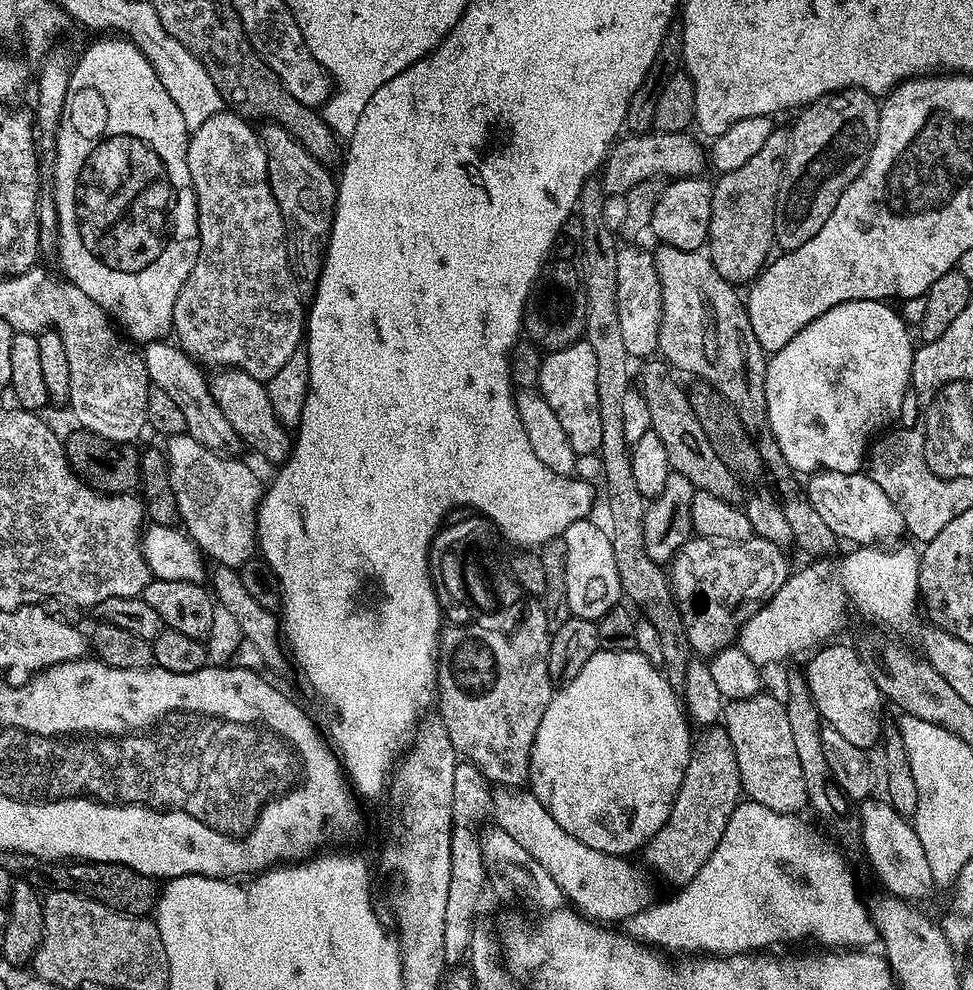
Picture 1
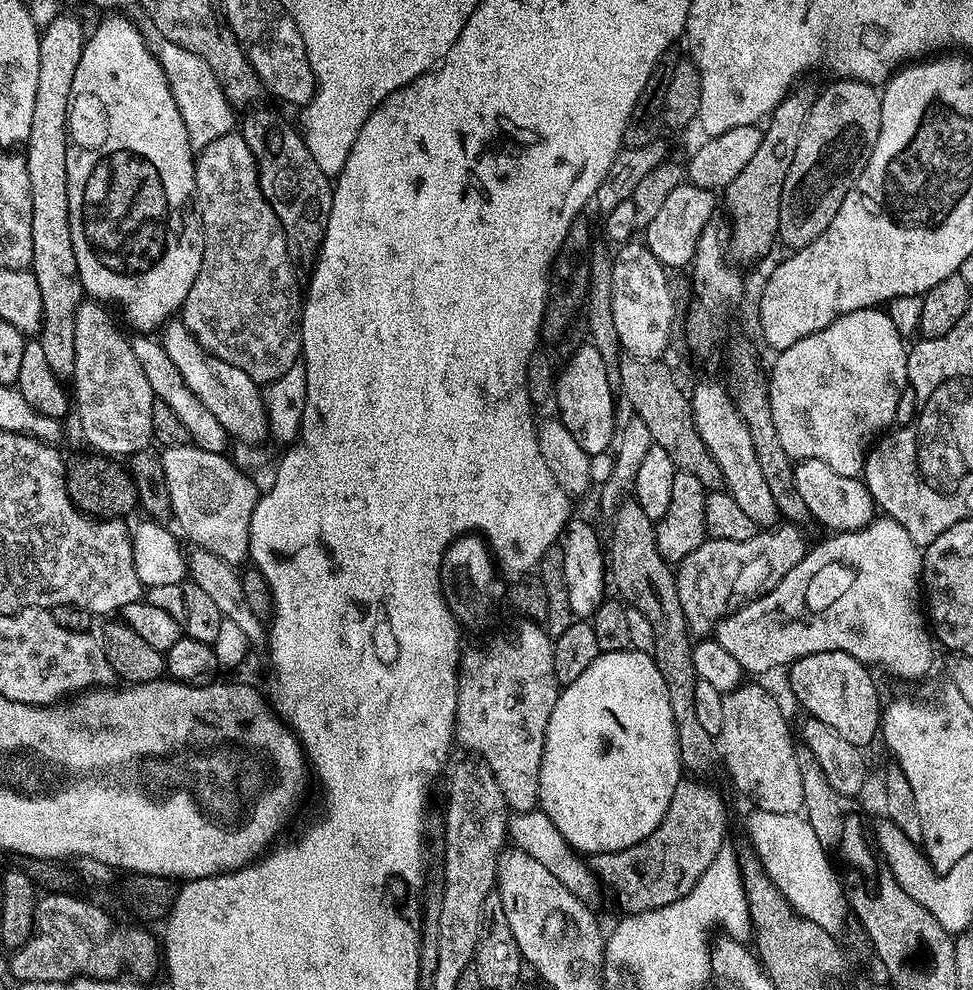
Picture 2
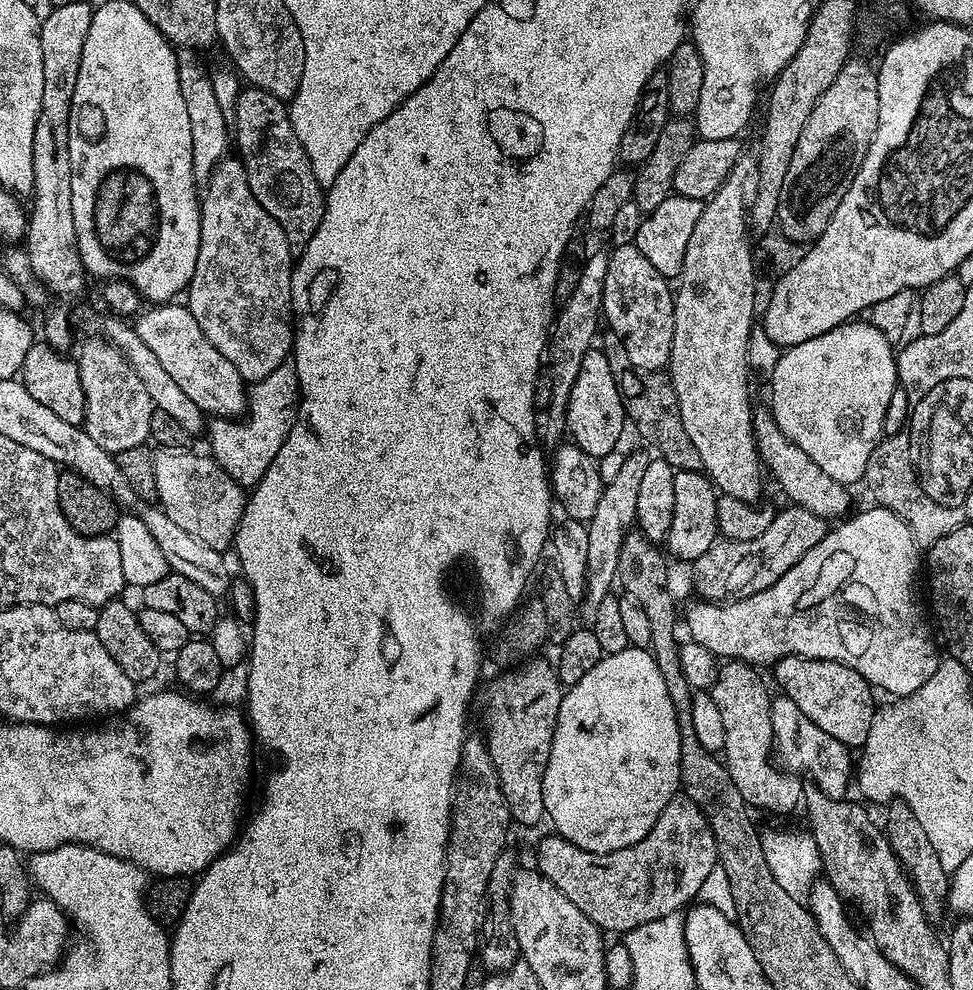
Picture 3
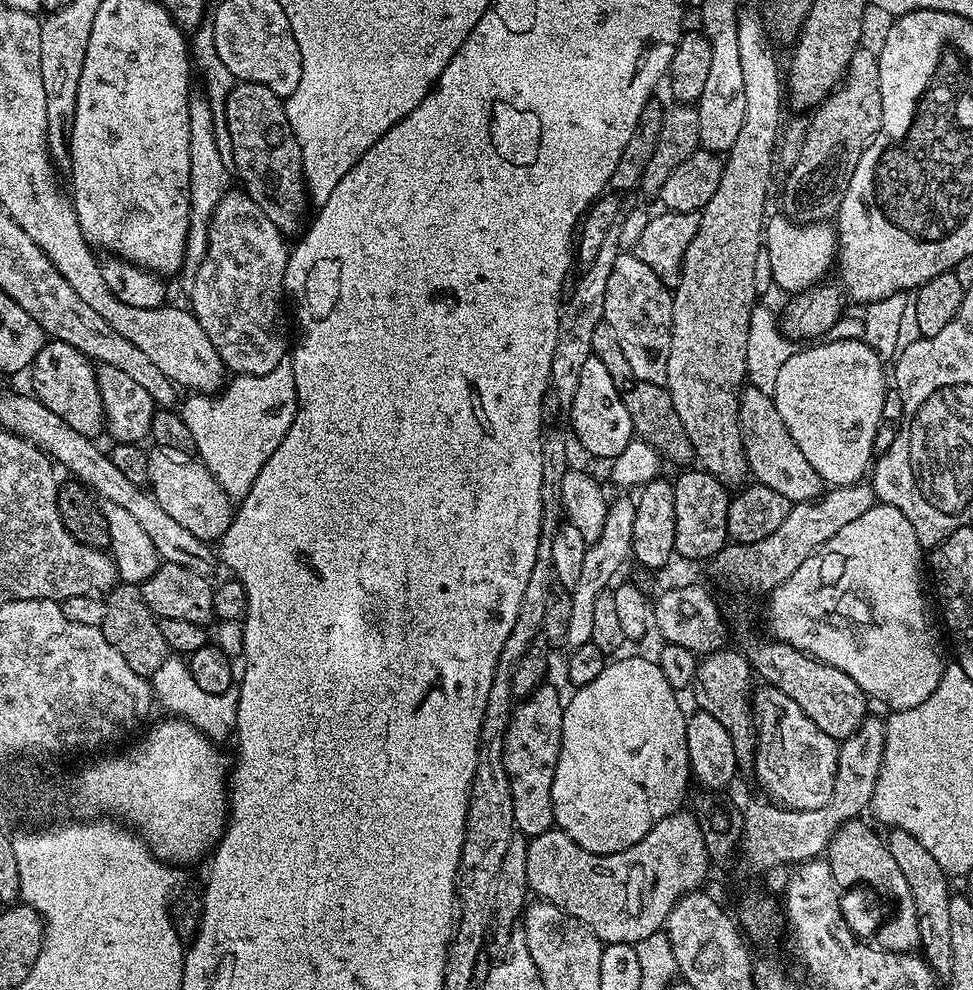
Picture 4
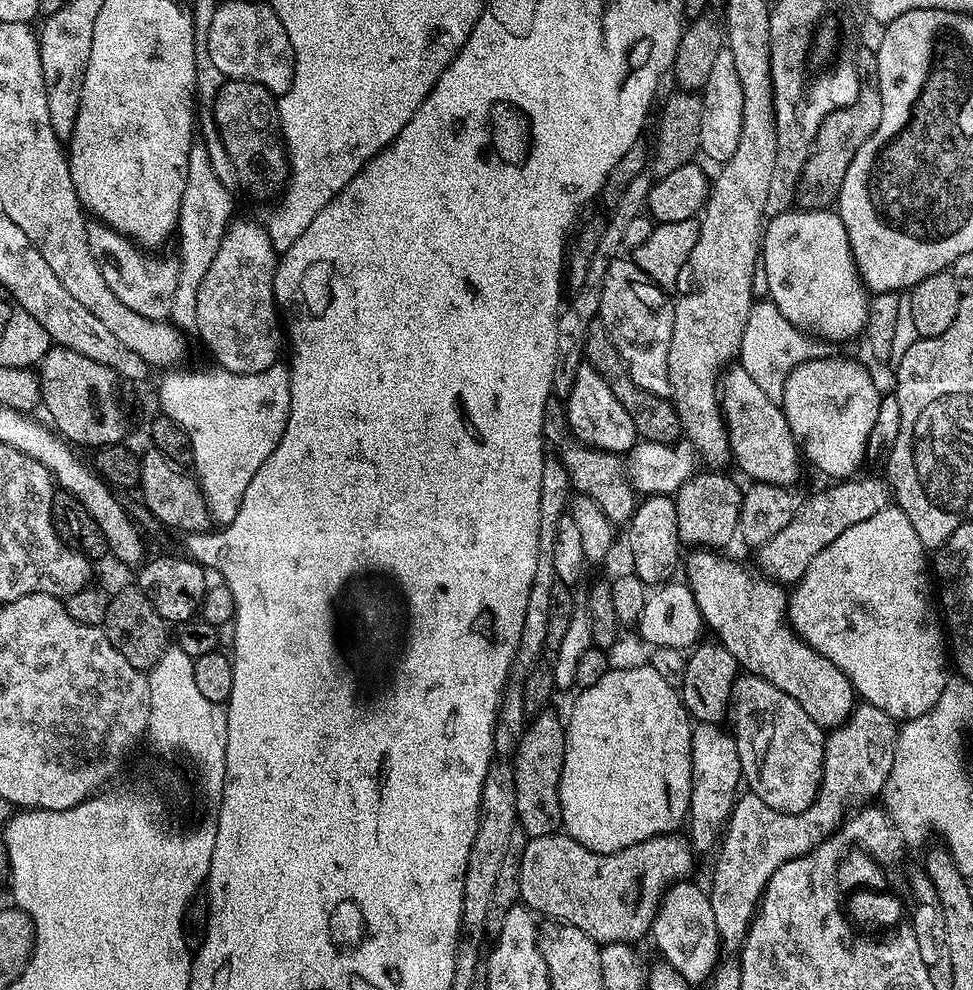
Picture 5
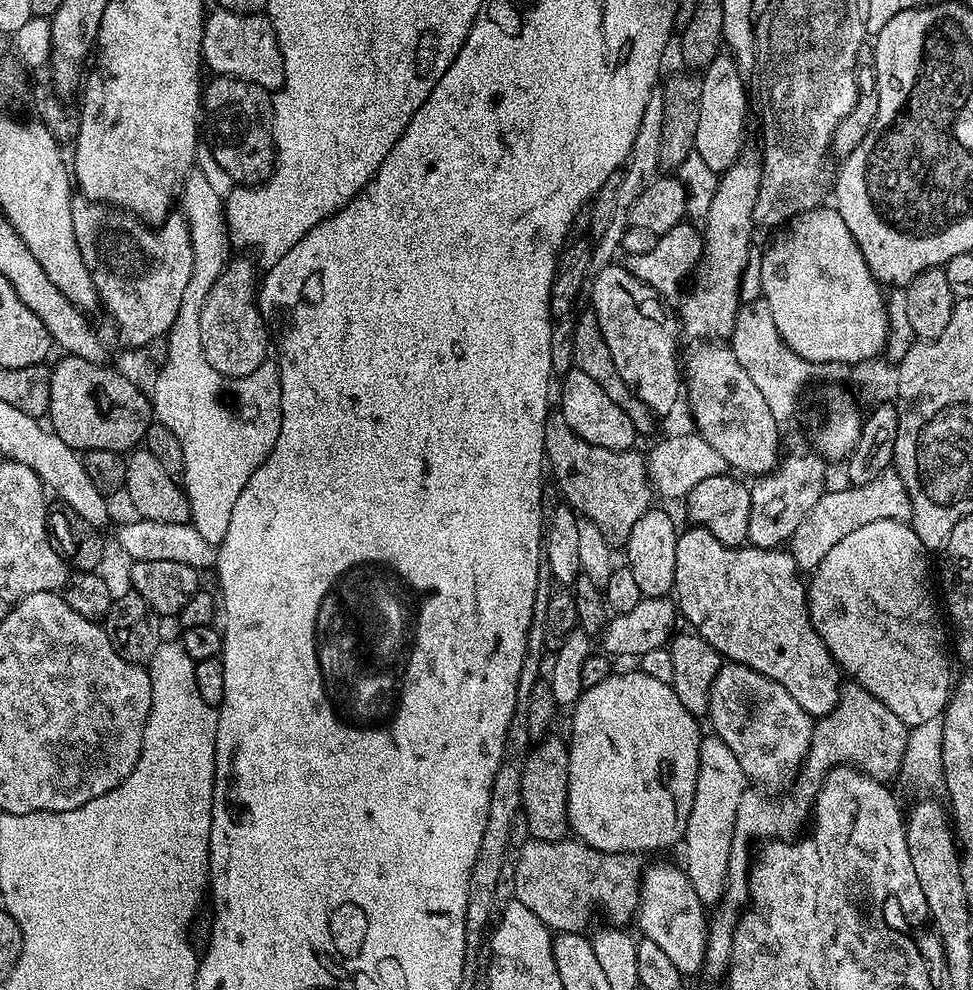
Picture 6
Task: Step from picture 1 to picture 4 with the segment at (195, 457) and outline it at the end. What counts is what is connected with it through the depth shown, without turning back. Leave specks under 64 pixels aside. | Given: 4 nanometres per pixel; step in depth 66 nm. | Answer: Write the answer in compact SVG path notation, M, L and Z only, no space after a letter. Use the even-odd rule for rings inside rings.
M153 447L148 452L148 484L158 506L199 540L216 542L226 534L234 515L234 501L199 459L182 450Z

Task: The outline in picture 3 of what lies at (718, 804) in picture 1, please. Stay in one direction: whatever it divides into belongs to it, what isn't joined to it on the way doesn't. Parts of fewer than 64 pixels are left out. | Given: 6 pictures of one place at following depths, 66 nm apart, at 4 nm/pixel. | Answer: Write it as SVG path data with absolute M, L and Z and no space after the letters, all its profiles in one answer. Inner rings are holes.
M677 794L664 807L662 814L658 814L658 822L654 822L650 834L646 834L642 842L626 846L626 850L598 854L583 852L570 841L549 834L536 848L535 867L547 880L554 882L554 886L558 886L558 890L562 890L562 894L566 894L566 898L570 898L570 902L574 902L574 906L578 906L578 910L582 910L586 918L590 918L590 922L598 925L601 933L623 934L646 922L675 916L681 910L687 909L699 897L702 882L706 882L710 870L718 867L718 857L714 834L710 830L706 814L687 794Z

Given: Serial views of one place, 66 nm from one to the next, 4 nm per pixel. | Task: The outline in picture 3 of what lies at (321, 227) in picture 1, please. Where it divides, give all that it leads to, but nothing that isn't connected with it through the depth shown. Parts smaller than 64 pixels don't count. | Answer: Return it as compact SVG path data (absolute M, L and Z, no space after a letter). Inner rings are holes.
M244 86L236 100L234 148L235 146L240 151L237 152L238 158L244 163L246 178L250 182L250 190L254 190L254 198L258 198L258 202L262 202L262 210L266 210L266 214L273 216L278 226L282 226L290 247L294 250L303 250L310 238L314 238L324 217L326 192L321 188L318 178L314 178L312 159L306 154L302 142L298 142L298 134L292 129L288 117L288 104L266 90Z

